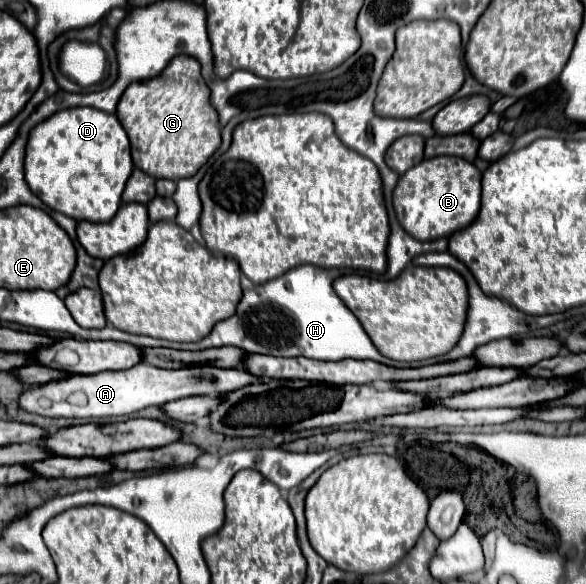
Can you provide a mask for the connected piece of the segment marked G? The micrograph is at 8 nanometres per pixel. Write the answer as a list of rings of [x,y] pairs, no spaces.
[[[177,55],[167,69],[147,81],[131,83],[119,105],[117,117],[131,141],[131,155],[137,169],[157,179],[193,177],[221,145],[219,117],[209,101],[209,87],[201,77],[195,57]]]

